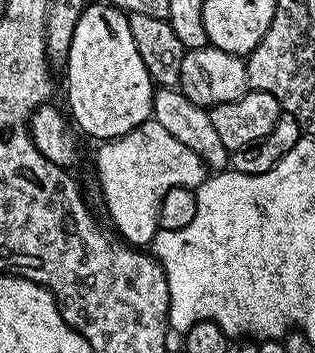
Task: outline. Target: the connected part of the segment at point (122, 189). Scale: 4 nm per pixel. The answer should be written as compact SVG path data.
M153 118L145 120L140 126L136 126L128 134L118 136L115 140L102 142L98 147L98 172L96 178L102 184L103 197L110 204L110 220L118 227L117 235L125 243L131 246L146 246L153 241L154 235L158 233L158 204L173 188L193 188L197 190L202 181L208 175L208 169L204 161L184 142L176 142L164 126L160 126Z

